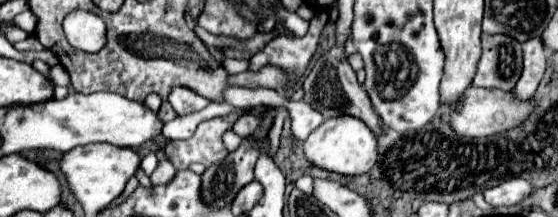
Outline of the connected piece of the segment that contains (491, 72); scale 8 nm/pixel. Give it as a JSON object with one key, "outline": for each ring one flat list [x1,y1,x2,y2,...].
{"outline":[[482,33,482,57,472,85,512,91,522,73,522,47,508,35]]}

